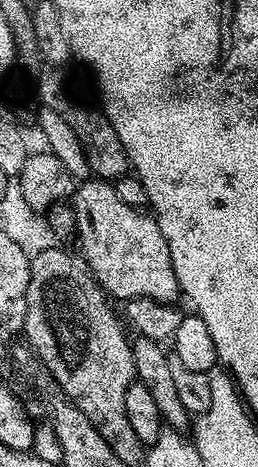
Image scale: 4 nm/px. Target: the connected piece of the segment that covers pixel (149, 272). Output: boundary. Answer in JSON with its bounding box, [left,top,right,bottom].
[74,178,181,304]

